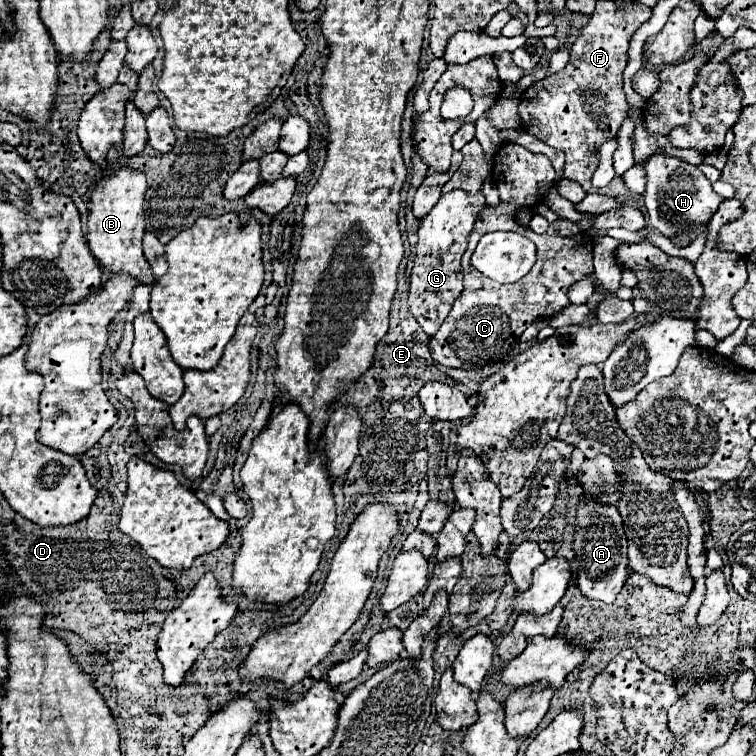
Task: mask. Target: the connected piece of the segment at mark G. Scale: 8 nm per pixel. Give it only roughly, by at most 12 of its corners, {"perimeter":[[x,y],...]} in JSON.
{"perimeter":[[456,189],[420,221],[408,307],[428,337],[462,293],[484,203]]}

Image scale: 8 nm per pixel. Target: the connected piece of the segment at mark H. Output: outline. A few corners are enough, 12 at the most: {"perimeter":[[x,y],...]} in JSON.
{"perimeter":[[652,155],[648,223],[664,237],[698,233],[724,201],[704,173]]}

